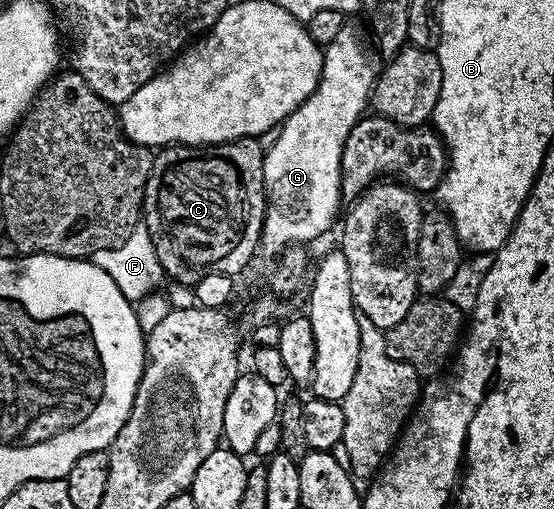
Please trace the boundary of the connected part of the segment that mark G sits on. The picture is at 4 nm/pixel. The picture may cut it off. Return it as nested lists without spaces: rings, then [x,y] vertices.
[[[346,24],[330,44],[323,47],[324,63],[314,92],[299,108],[283,121],[282,136],[264,156],[264,227],[260,233],[259,253],[279,256],[289,246],[312,244],[332,226],[336,209],[342,205],[340,196],[340,161],[346,136],[369,109],[372,87],[376,85],[382,69],[381,59],[365,31],[352,24]]]

